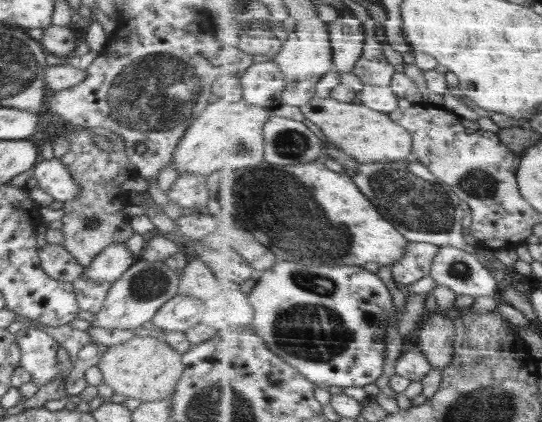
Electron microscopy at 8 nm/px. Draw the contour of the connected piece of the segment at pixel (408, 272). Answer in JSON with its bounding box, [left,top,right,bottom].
[392,242,442,287]

